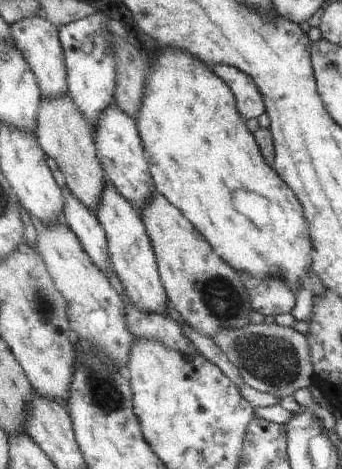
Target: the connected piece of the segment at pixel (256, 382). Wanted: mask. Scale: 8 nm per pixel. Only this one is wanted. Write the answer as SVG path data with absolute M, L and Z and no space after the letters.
M276 323L247 324L215 334L212 338L240 371L244 381L256 390L270 393L280 400L314 383L313 377L316 376L311 365L307 335L295 331L293 327Z

